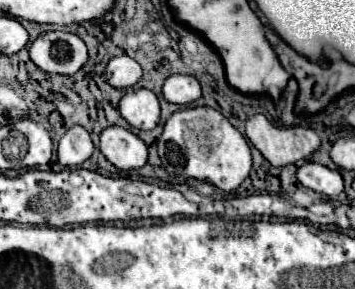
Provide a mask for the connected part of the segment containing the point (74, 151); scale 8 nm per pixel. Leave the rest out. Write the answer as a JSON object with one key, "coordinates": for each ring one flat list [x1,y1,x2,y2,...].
{"coordinates":[[75,125,71,127,59,141,57,145,57,159,63,167,77,167,81,165,83,161,87,161,93,153,93,141,91,141,91,135]]}

